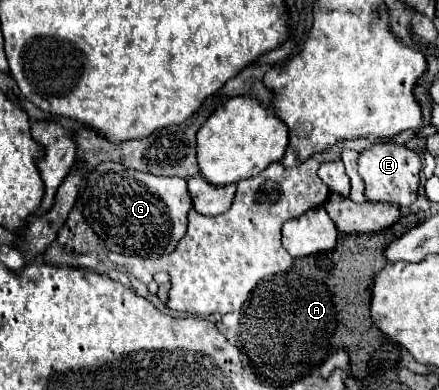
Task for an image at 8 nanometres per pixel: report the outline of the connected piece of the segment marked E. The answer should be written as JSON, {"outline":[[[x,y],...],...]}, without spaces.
{"outline":[[[394,141],[374,143],[370,149],[362,151],[358,157],[360,177],[366,183],[366,199],[382,201],[400,207],[408,207],[416,201],[418,195],[418,175],[420,175],[420,157],[410,151],[406,145],[398,145]]]}

